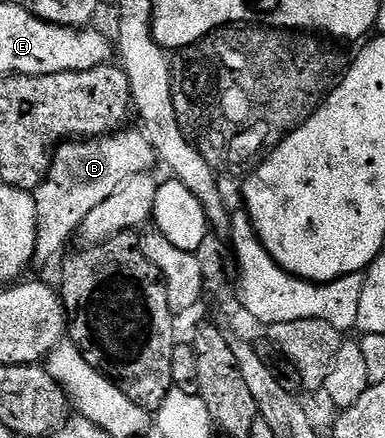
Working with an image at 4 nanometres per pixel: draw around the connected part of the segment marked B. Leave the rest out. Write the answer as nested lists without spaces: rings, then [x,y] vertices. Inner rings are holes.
[[[119,129],[112,135],[86,137],[81,141],[66,141],[57,148],[52,159],[49,176],[37,188],[38,236],[37,258],[50,259],[81,228],[84,217],[112,193],[121,191],[132,177],[147,174],[156,163],[156,154],[150,137],[142,129],[126,131]]]

